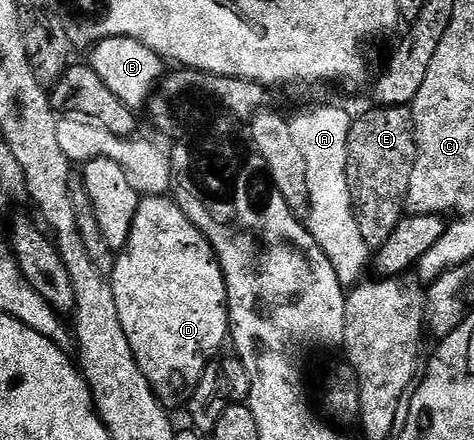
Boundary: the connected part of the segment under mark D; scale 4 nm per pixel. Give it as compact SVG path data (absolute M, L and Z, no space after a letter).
M152 195L139 202L136 221L132 221L132 233L126 246L117 252L113 263L114 272L109 272L108 278L116 301L116 313L120 313L120 325L124 329L124 337L128 337L128 345L132 345L140 373L148 377L148 385L167 408L189 404L196 385L200 385L204 369L215 362L217 355L214 354L225 343L227 346L230 330L226 282L210 243L200 229L188 221L173 198Z

